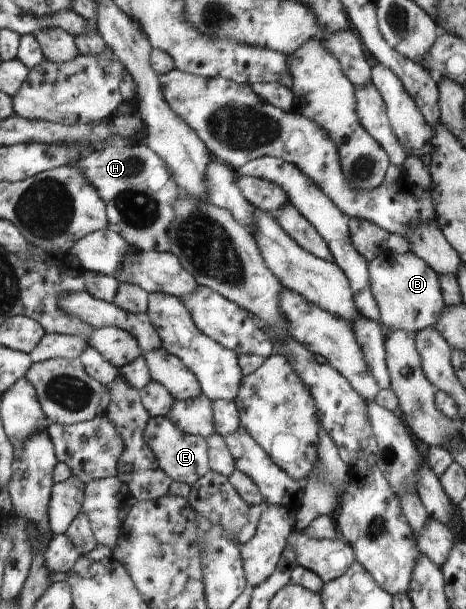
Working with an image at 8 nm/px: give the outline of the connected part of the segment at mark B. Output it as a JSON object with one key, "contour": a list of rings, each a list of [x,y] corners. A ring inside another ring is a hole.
{"contour":[[[385,248],[372,262],[368,262],[368,270],[370,271],[370,289],[378,303],[380,323],[385,332],[402,330],[416,335],[422,329],[431,328],[441,320],[442,311],[446,309],[441,277],[428,262],[418,257],[416,253],[396,254]]]}

